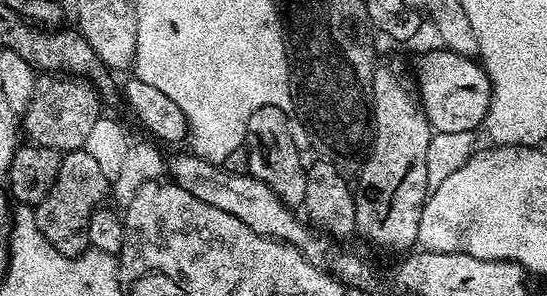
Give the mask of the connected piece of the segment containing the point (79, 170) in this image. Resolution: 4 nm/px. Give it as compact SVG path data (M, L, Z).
M72 151L61 160L58 175L39 205L34 209L37 231L53 247L67 257L79 257L89 248L88 224L96 210L105 204L104 196L110 193L110 182L102 175L101 168L85 151Z

